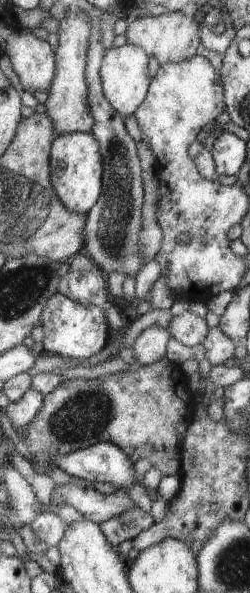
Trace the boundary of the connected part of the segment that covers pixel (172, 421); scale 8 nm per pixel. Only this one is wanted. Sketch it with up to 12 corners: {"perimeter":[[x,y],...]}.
{"perimeter":[[163,358],[63,380],[22,434],[34,471],[99,442],[181,470],[199,399]]}

